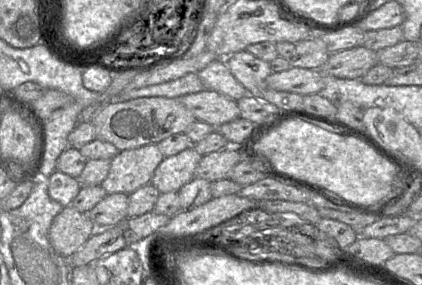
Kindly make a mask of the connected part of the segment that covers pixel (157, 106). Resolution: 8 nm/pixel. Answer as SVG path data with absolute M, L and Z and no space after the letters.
M145 97L110 103L91 122L96 130L96 139L112 143L120 152L158 144L173 134L184 133L195 121L192 112L178 98Z

